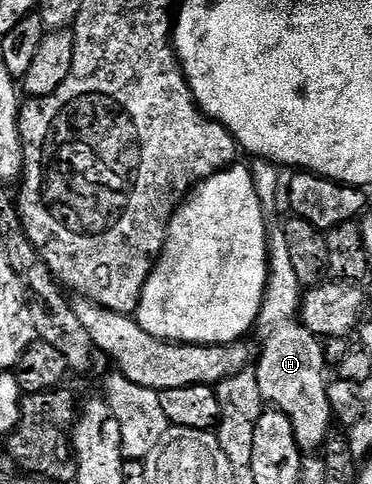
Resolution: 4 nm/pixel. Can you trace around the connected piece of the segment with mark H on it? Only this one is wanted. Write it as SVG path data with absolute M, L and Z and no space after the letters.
M275 228L269 234L269 281L267 294L263 298L263 312L259 315L258 329L263 329L267 339L261 342L261 349L257 359L257 373L259 387L263 393L264 403L270 404L274 409L285 412L293 424L295 439L300 447L307 452L315 452L328 441L328 433L332 429L333 413L331 411L329 396L327 395L328 379L323 379L324 343L309 328L303 326L297 317L301 310L301 287L297 280L297 272L293 272L293 259L289 256L289 248L285 244L285 232L282 228Z

